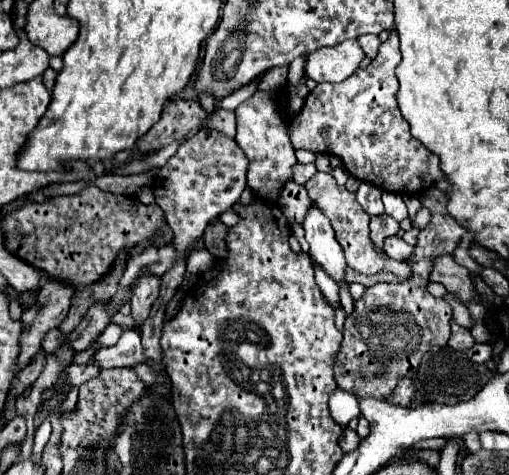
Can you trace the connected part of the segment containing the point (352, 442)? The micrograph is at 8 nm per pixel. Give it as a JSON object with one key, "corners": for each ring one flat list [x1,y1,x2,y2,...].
{"corners":[[345,428,345,430,343,430,343,438,339,438,339,446,343,446,345,452,355,450,355,448,359,446,359,436,357,436,357,432]]}

